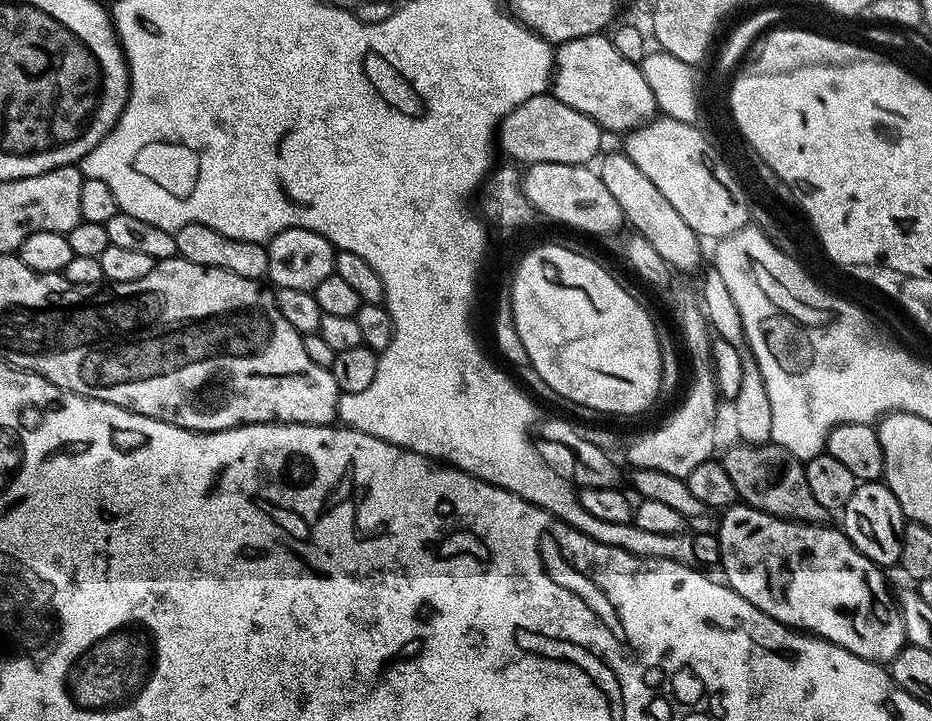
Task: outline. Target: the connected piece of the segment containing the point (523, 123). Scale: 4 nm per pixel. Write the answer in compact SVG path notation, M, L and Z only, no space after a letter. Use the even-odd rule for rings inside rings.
M545 94L526 98L522 106L510 110L498 129L498 148L509 156L509 161L520 166L538 162L587 165L595 161L601 151L600 136L602 137L601 128L590 118L586 118L586 114L566 106L566 102L562 102L557 96Z

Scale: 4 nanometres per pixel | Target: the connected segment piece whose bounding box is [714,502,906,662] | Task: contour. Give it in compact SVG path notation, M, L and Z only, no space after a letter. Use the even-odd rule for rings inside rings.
M737 502L719 513L720 525L714 528L720 547L719 567L724 568L723 583L727 584L750 606L762 610L779 624L803 630L822 640L858 654L858 658L891 662L906 646L904 623L899 611L888 601L881 569L850 543L839 527L823 524L801 524L799 520L784 520L762 510Z

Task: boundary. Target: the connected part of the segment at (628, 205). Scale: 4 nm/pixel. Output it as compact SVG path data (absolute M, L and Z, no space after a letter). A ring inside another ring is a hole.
M623 151L606 152L599 157L598 175L602 186L606 186L614 202L618 202L630 228L632 224L631 231L650 242L668 263L669 269L676 271L677 268L680 272L694 271L700 264L701 237L697 236L694 230L690 230L686 222L682 222L678 210L674 210L674 206L670 206L670 202L662 198L662 190L658 190L658 186L654 186L654 182L650 182L650 178L646 178L646 174L642 174L642 170L638 170L638 166L634 166L634 162L630 162L630 158L624 155Z

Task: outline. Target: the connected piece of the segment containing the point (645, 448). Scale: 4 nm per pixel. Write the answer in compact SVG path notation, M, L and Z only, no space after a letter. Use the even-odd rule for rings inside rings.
M690 364L692 385L684 396L684 401L668 416L665 424L627 441L624 456L632 463L633 469L662 470L662 474L688 477L690 470L702 466L702 462L713 459L712 447L716 444L716 404L718 393L716 380L712 377L711 364Z

